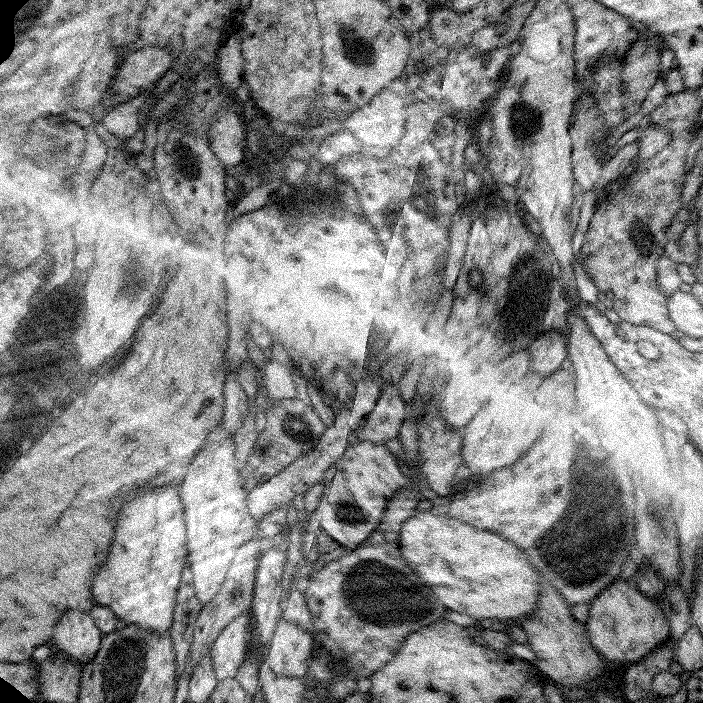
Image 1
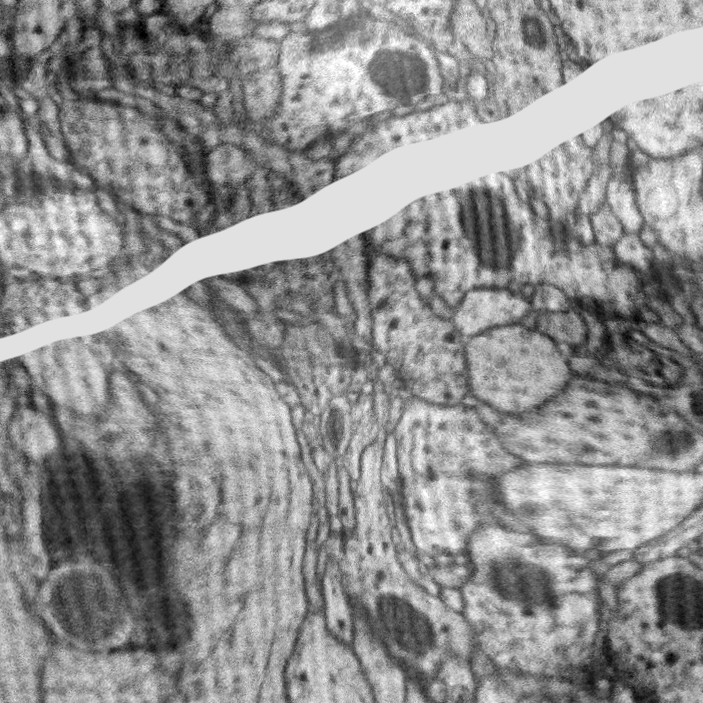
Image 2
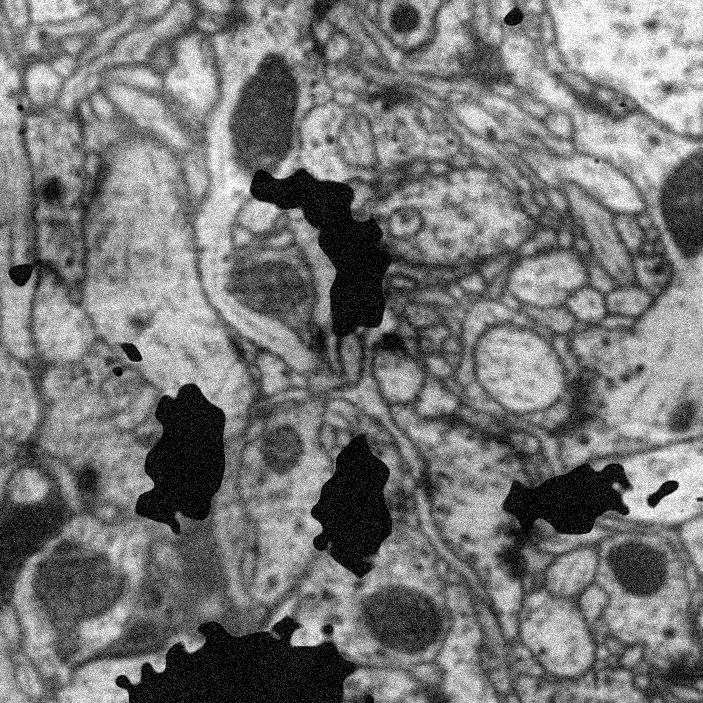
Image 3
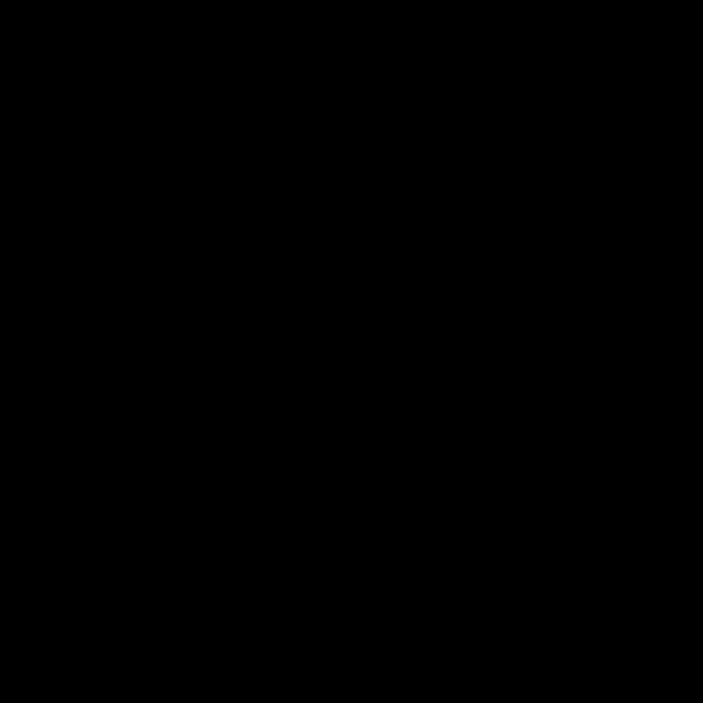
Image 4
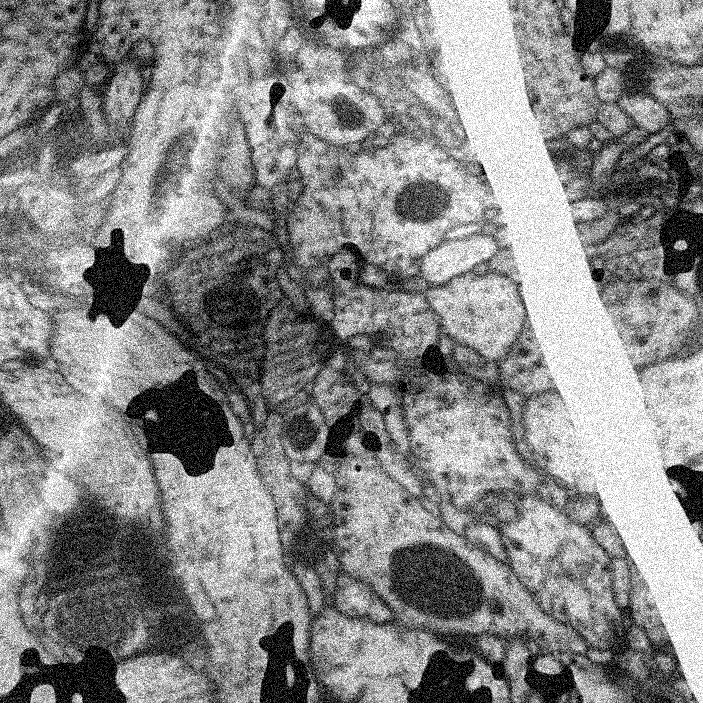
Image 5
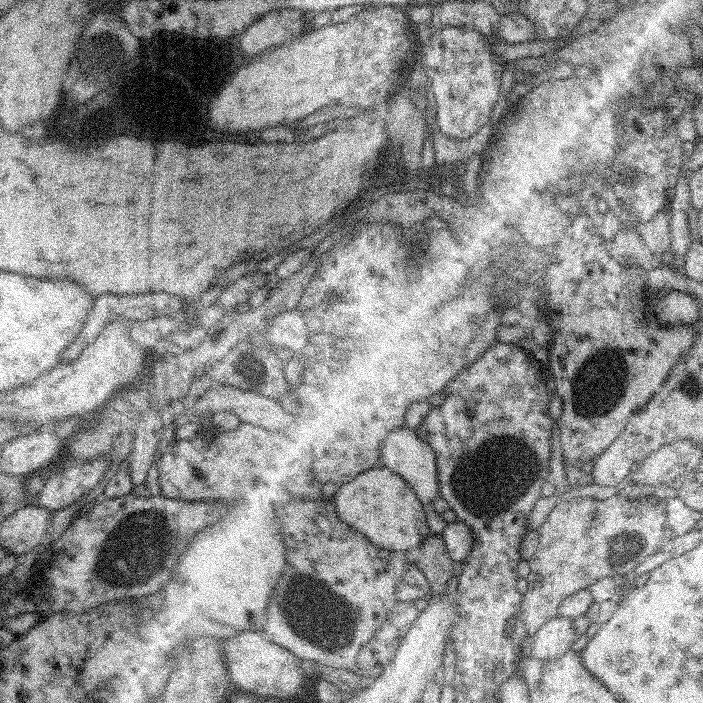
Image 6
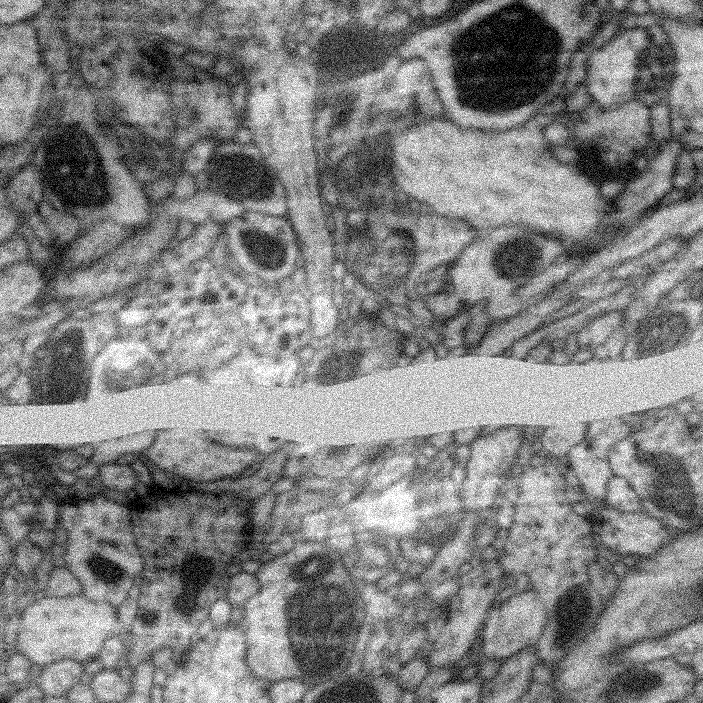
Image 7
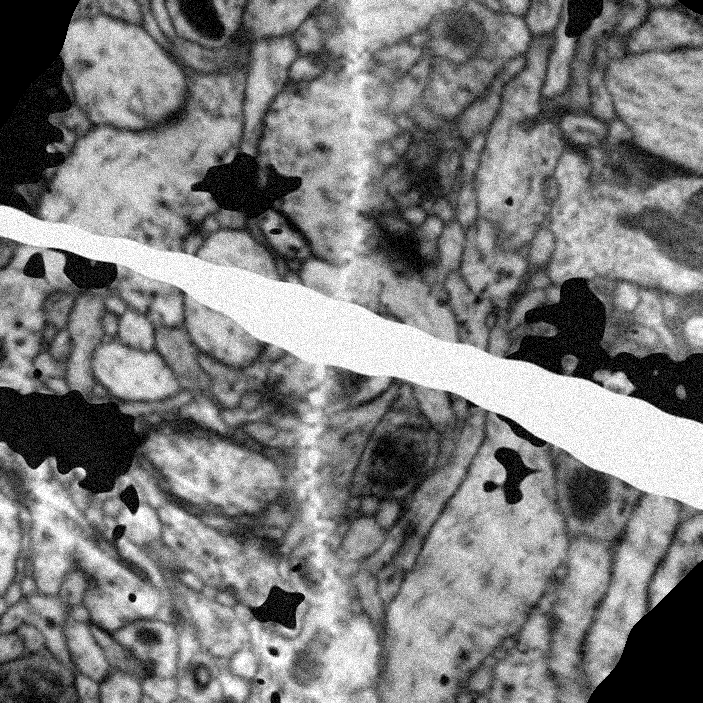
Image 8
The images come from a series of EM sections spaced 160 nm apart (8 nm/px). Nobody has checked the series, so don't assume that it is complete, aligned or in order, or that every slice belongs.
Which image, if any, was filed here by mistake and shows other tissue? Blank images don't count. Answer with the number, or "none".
7

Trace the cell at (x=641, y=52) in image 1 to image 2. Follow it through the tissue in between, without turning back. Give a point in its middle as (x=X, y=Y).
(x=469, y=23)

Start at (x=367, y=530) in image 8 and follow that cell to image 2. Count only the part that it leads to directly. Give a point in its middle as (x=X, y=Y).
(x=230, y=166)

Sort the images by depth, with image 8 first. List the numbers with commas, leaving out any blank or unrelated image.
8, 3, 5, 2, 6, 1

